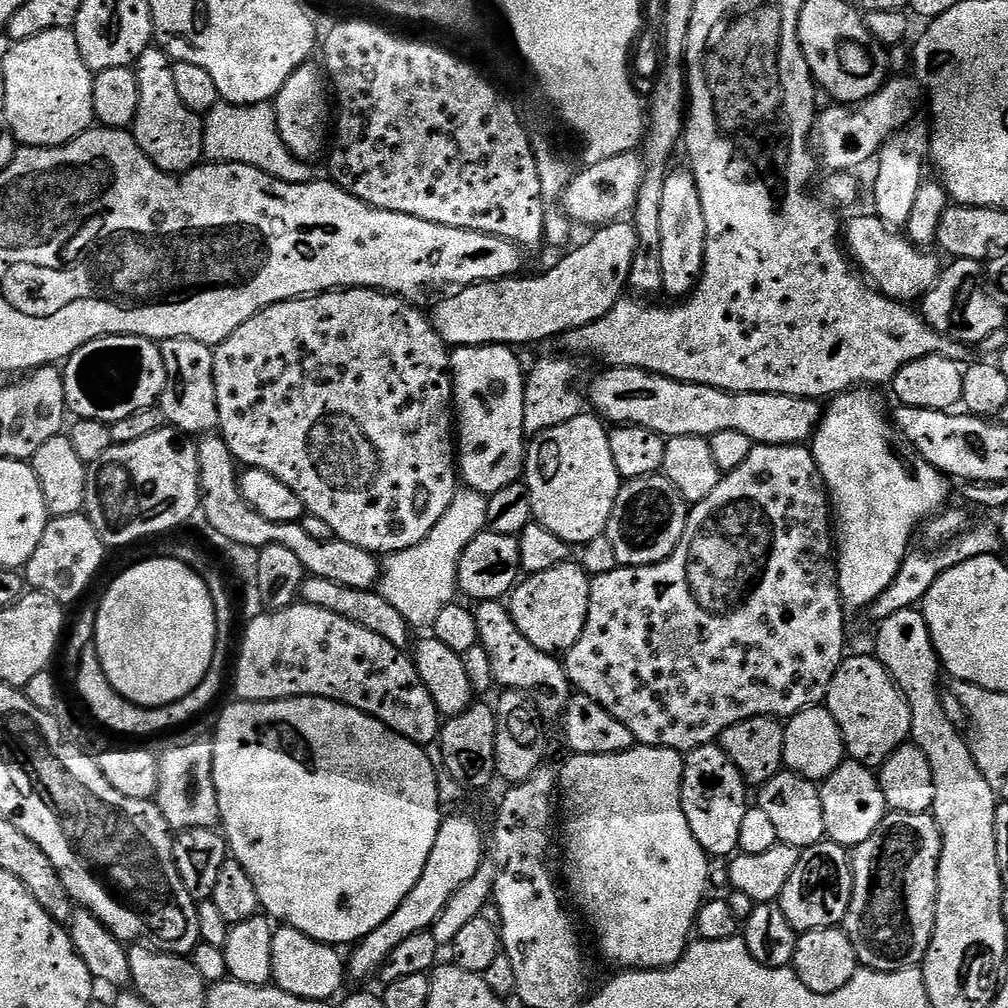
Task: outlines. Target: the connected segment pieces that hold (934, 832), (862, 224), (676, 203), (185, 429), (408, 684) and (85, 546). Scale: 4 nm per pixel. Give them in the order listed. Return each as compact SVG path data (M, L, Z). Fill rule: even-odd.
M889 811L887 816L882 818L878 830L866 838L857 848L851 849L850 859L852 862L852 897L848 913L843 922L844 932L850 938L850 946L854 946L857 965L861 969L870 972L901 972L907 968L915 968L923 965L924 955L928 953L928 947L934 934L934 922L936 921L936 895L938 894L938 866L940 865L940 851L942 842L940 841L940 828L936 825L936 817L923 812L922 814L906 814L905 812Z
M875 214L856 216L846 224L846 248L861 273L891 300L901 302L923 301L940 277L942 264L932 257L931 251L912 243L903 231L891 228Z
M672 170L665 176L661 204L661 254L663 291L676 296L672 298L686 298L700 281L706 254L706 214L702 214L702 198L691 171Z
M174 338L160 344L160 353L166 362L168 375L158 405L164 412L165 421L185 434L215 433L220 427L220 415L216 401L213 349L197 340Z
M303 602L292 604L288 608L283 608L277 612L261 611L261 616L256 616L248 624L248 629L244 632L244 641L240 644L240 661L236 664L236 696L237 701L250 700L253 702L263 702L266 700L293 700L295 696L321 696L324 700L336 700L340 704L350 706L359 712L365 712L375 720L380 720L390 731L396 732L399 736L404 736L410 742L421 746L435 745L440 735L442 727L442 715L436 708L434 698L422 682L419 672L413 664L413 657L403 648L396 648L386 638L350 622L345 616L334 614L325 608L310 606Z
M87 515L53 516L48 521L42 534L42 542L38 542L38 550L29 558L22 569L22 575L29 589L44 592L69 606L92 584L92 579L100 572L104 564L106 545L94 530Z

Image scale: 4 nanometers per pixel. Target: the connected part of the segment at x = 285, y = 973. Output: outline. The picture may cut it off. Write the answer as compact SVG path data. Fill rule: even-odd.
M277 927L272 934L272 980L275 987L298 998L331 1001L332 995L346 981L345 957L336 952L339 951L333 945L310 938L302 934L302 930Z

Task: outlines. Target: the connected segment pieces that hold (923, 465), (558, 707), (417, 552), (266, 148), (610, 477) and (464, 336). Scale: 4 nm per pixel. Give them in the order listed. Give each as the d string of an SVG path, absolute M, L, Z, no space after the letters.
M861 386L855 390L841 392L839 396L831 401L832 404L827 405L826 411L823 413L820 421L820 427L816 430L816 435L810 441L812 457L816 460L818 470L824 479L824 486L830 501L830 512L834 517L834 540L838 545L838 559L836 562L836 573L838 574L838 586L840 587L840 599L844 601L849 609L864 608L871 606L880 595L894 582L894 578L898 574L898 570L904 564L910 551L908 543L912 540L912 535L917 535L918 529L925 522L932 519L949 503L948 500L948 484L943 472L939 472L934 465L926 462L926 458L922 458L922 454L916 452L916 448L910 441L904 439L904 435L900 433L900 429L895 423L884 413L884 400L879 396L879 391L873 390L868 386Z
M486 600L477 603L474 608L478 622L480 644L487 650L492 663L492 679L501 689L513 692L525 692L538 706L545 721L559 721L568 703L571 702L574 689L568 680L568 671L553 653L543 652L529 642L526 634L514 626L507 607L498 600Z
M467 486L454 494L446 514L438 518L434 530L414 546L401 552L385 555L382 560L379 592L386 602L401 612L413 628L427 629L442 614L446 605L453 603L458 596L458 566L462 554L478 534L488 528L487 508L489 497L483 492L475 492Z
M219 103L203 117L204 156L212 162L249 164L282 182L306 184L313 179L313 165L297 158L278 134L276 110L271 103L237 106Z
M588 415L575 416L570 422L535 433L526 448L526 483L533 502L535 523L558 534L558 538L573 546L583 546L607 533L610 514L614 510L614 502L622 483L614 466L614 454L610 454L609 429L595 415Z
M628 222L605 224L593 232L596 233L585 244L576 244L571 250L565 251L565 256L553 268L546 269L541 276L517 274L507 276L504 280L471 284L445 295L448 297L438 301L432 312L430 311L434 330L453 349L481 348L484 344L517 346L516 344L536 344L539 340L555 341L570 330L602 318L622 299L624 290L629 287L631 263L634 262L638 238L633 225Z

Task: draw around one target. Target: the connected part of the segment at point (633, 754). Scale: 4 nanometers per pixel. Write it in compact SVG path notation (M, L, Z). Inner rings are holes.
M633 746L624 752L602 754L601 756L569 755L564 769L558 772L558 792L562 797L562 824L564 820L564 876L568 879L568 888L572 891L572 900L584 911L586 919L592 923L596 936L600 939L600 952L620 970L651 970L654 968L670 968L684 959L684 952L694 936L696 915L706 899L704 887L708 884L708 853L698 846L698 838L690 830L690 822L686 822L686 814L682 814L682 778L684 777L684 756L669 748L650 748Z

